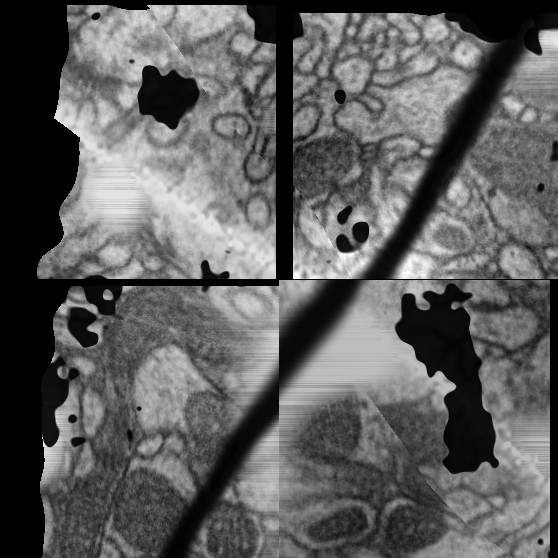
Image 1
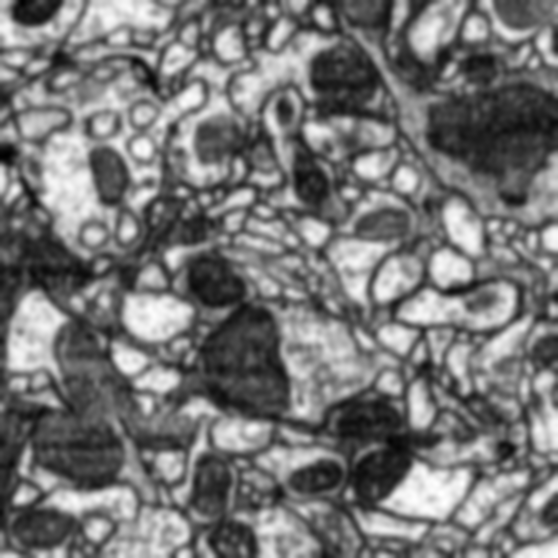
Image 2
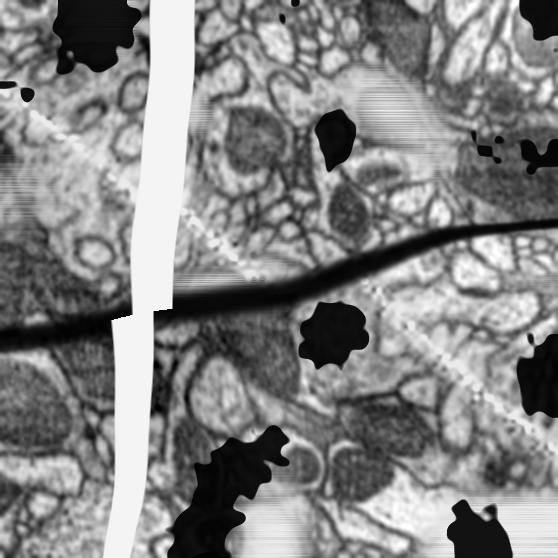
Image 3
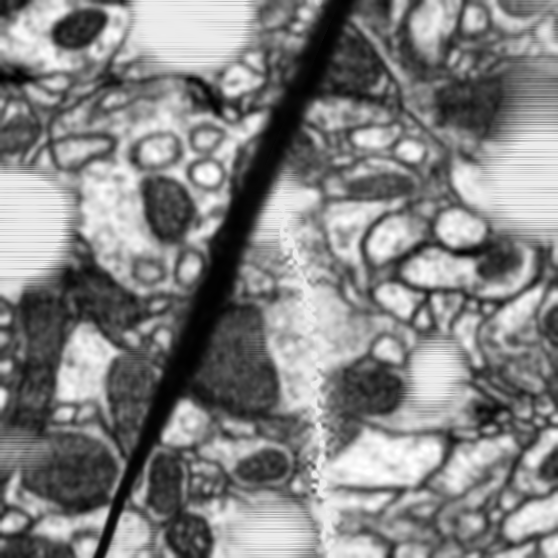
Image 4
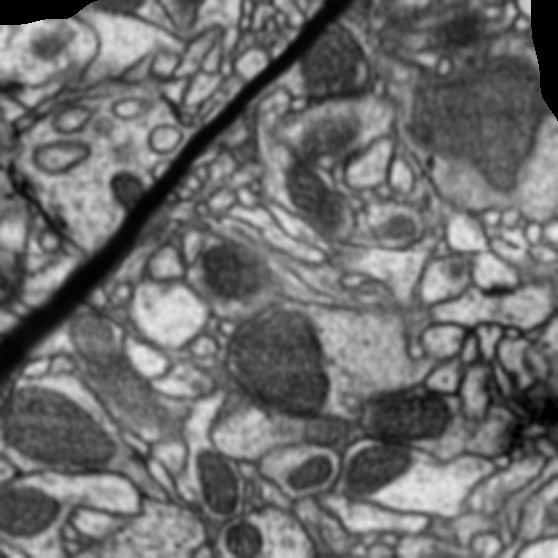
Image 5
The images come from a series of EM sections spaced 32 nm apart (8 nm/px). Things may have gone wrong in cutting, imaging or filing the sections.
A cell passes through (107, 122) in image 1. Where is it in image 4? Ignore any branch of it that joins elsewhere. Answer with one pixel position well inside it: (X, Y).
(41, 97)

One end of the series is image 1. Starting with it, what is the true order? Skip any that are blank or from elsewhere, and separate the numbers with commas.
1, 5, 3, 2, 4

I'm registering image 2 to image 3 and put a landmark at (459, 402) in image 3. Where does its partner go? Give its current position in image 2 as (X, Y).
(421, 388)

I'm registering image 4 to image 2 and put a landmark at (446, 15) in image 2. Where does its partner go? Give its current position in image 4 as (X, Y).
(446, 4)

